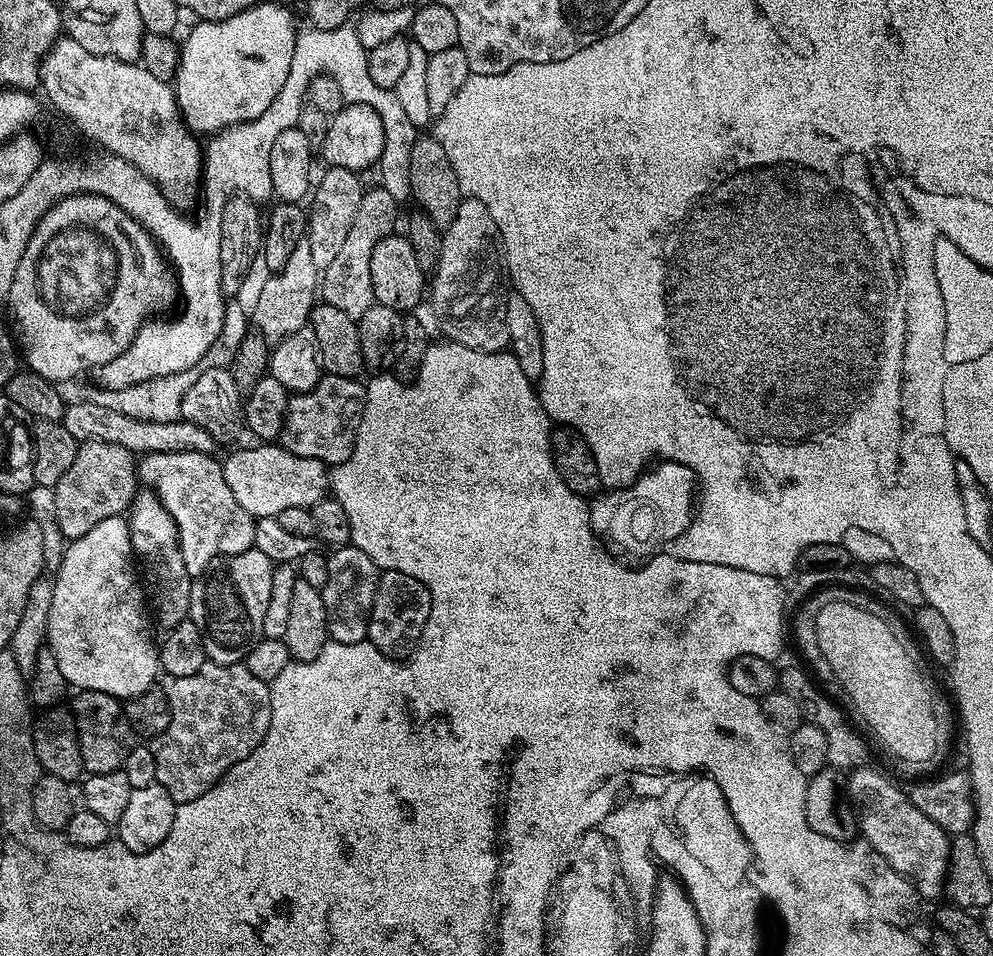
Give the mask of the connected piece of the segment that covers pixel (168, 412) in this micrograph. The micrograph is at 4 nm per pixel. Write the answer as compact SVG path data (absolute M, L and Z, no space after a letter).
M230 298L225 301L225 316L222 324L222 330L218 339L210 346L207 354L201 358L197 366L184 372L170 374L170 376L160 376L140 384L134 384L124 389L108 389L99 383L92 384L87 382L88 378L84 376L75 376L74 378L64 379L60 382L63 389L66 388L84 388L83 399L87 403L96 403L97 406L108 407L109 410L126 414L127 417L137 418L138 421L148 422L170 422L181 417L181 402L185 397L187 390L190 390L194 382L198 380L203 372L208 369L222 369L231 367L236 360L238 347L241 346L245 334L250 331L250 318L247 307L244 308L238 298Z

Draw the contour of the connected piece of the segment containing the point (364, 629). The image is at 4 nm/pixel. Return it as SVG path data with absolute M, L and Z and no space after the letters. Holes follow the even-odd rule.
M351 546L337 547L328 556L326 586L320 589L326 602L326 622L329 637L337 644L362 644L368 639L368 619L374 606L376 584L381 569L362 550ZM334 553L334 554L333 554Z

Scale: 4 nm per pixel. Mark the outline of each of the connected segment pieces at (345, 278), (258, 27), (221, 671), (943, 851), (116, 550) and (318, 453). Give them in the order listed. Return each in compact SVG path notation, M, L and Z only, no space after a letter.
M373 186L365 191L362 202L358 202L358 214L354 214L354 223L346 234L346 243L338 249L338 255L330 261L330 266L322 269L318 292L323 303L335 306L353 318L359 318L366 314L366 310L370 310L374 303L374 286L370 282L370 254L374 254L374 246L378 246L382 238L393 235L396 208L398 202L384 188Z
M257 2L253 8L242 10L225 20L200 20L193 28L187 29L185 36L188 37L180 44L180 61L176 64L176 79L174 81L176 105L180 108L183 123L187 128L194 134L201 134L200 132L215 134L235 124L250 122L254 118L258 118L258 114L265 112L266 106L270 106L270 102L274 102L274 98L280 93L282 86L286 86L286 74L290 74L290 58L294 58L294 42L297 31L298 25L296 25L296 20L292 17L290 9L283 8L280 4L264 4L264 2Z
M205 662L198 674L190 674L186 678L164 676L162 687L170 702L170 726L161 736L155 737L151 745L156 767L156 783L160 784L166 794L177 805L190 802L206 790L213 788L219 780L224 779L233 766L242 762L242 758L250 758L254 750L266 738L270 726L270 694L269 681L254 678L250 670L239 664L213 664Z
M869 766L851 769L846 776L846 795L856 813L859 835L874 846L898 874L912 881L921 897L941 894L948 874L949 833L943 832L918 806L914 806L909 793L892 780Z
M124 516L106 518L82 538L71 541L60 568L54 573L52 585L54 602L50 602L46 644L52 649L54 658L58 658L62 678L66 678L73 689L85 692L98 690L102 694L127 698L142 694L157 683L160 654L157 641L152 641L152 628L148 625L149 613L146 611L146 592L134 563L130 526Z
M321 376L318 386L309 392L295 393L289 399L288 409L284 415L284 431L282 433L282 446L287 452L298 454L302 458L321 460L326 466L335 466L346 462L356 445L356 431L364 413L364 389L359 379L350 376Z

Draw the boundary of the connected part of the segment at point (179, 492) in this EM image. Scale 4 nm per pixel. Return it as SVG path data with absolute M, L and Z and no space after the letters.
M149 452L139 461L138 480L159 496L166 506L170 518L174 518L178 530L178 542L182 550L182 562L186 570L194 578L198 578L219 556L242 554L255 542L256 520L242 506L234 494L230 494L230 486L226 486L224 465L215 455L207 452Z

